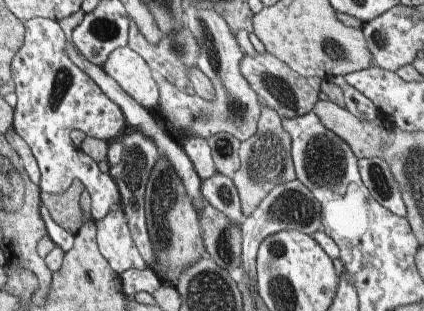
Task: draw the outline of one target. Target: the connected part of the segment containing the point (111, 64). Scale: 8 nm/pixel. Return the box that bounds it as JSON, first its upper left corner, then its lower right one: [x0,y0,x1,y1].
[102,46,158,110]

